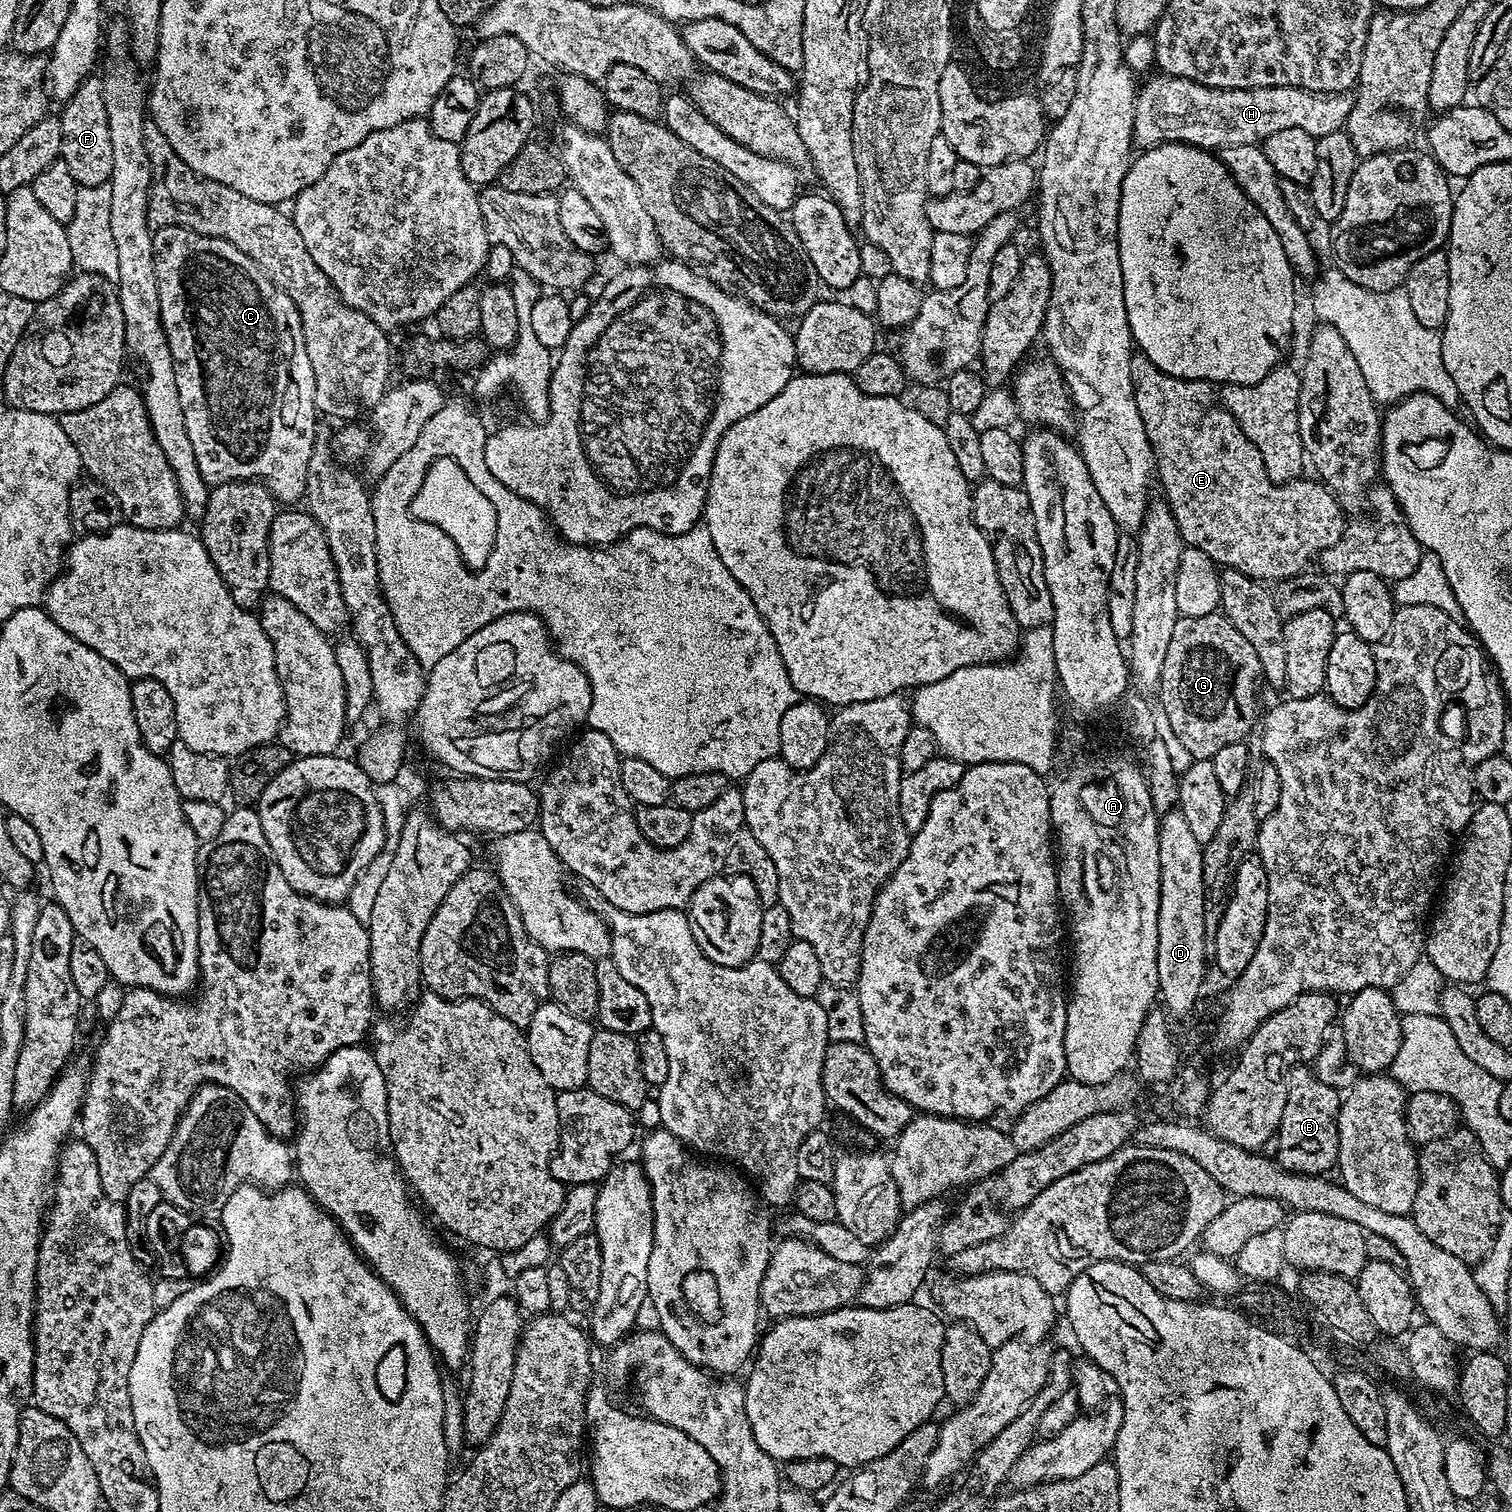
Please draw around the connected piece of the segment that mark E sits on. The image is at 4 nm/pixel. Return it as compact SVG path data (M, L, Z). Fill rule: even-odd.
M1143 354L1133 355L1130 374L1134 402L1156 459L1154 472L1158 477L1158 488L1160 484L1163 499L1168 501L1185 545L1202 550L1221 569L1233 568L1261 582L1279 582L1307 569L1308 560L1315 561L1321 552L1342 538L1346 513L1335 494L1315 479L1301 478L1288 484L1274 484L1258 446L1242 434L1238 422L1217 403L1217 393L1209 381L1183 380L1166 374Z

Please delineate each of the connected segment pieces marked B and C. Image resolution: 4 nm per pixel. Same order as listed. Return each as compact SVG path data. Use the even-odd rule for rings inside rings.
M1297 1066L1288 1071L1286 1110L1282 1110L1280 1130L1275 1137L1274 1159L1287 1172L1307 1176L1323 1176L1337 1167L1340 1159L1340 1135L1336 1119L1340 1113L1341 1093L1326 1086L1308 1066Z
M166 226L157 228L152 234L152 253L154 254L154 270L160 317L164 323L164 333L170 346L170 358L174 364L174 382L178 384L178 402L182 406L182 414L186 418L186 434L190 438L190 446L194 446L194 458L198 458L198 470L209 486L234 482L235 480L255 480L268 487L273 500L284 506L296 506L305 497L306 470L310 466L312 449L318 443L316 437L316 420L318 413L314 402L314 369L310 367L310 357L303 352L304 335L302 322L294 302L266 278L266 274L238 246L230 246L230 242L210 238L198 234L182 226Z

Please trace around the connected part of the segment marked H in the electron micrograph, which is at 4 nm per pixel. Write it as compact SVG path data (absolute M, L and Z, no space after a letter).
M1156 74L1153 80L1143 81L1136 93L1132 139L1137 149L1155 148L1158 144L1175 142L1192 144L1195 148L1219 150L1226 146L1263 145L1270 134L1278 130L1306 130L1317 138L1334 134L1345 127L1351 112L1353 97L1343 92L1311 92L1305 88L1274 86L1273 88L1211 88L1193 80Z

